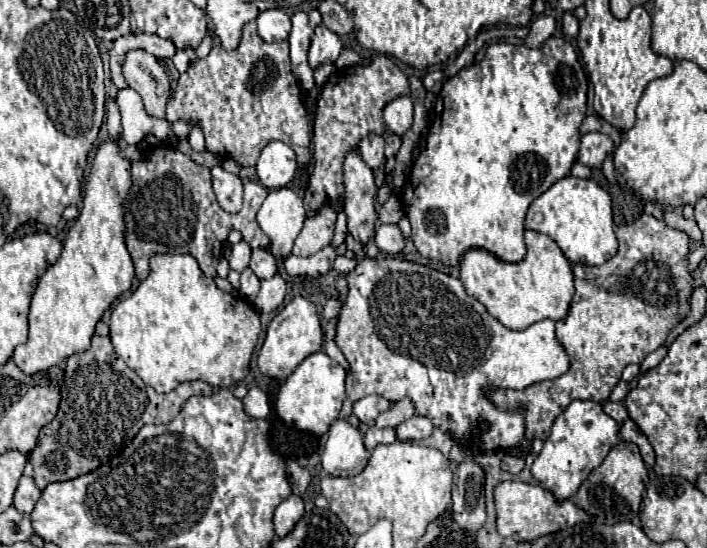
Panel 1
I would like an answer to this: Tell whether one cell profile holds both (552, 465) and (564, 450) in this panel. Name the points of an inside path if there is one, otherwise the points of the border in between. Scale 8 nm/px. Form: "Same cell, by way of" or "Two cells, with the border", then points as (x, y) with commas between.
Same cell, by way of (556, 458)

